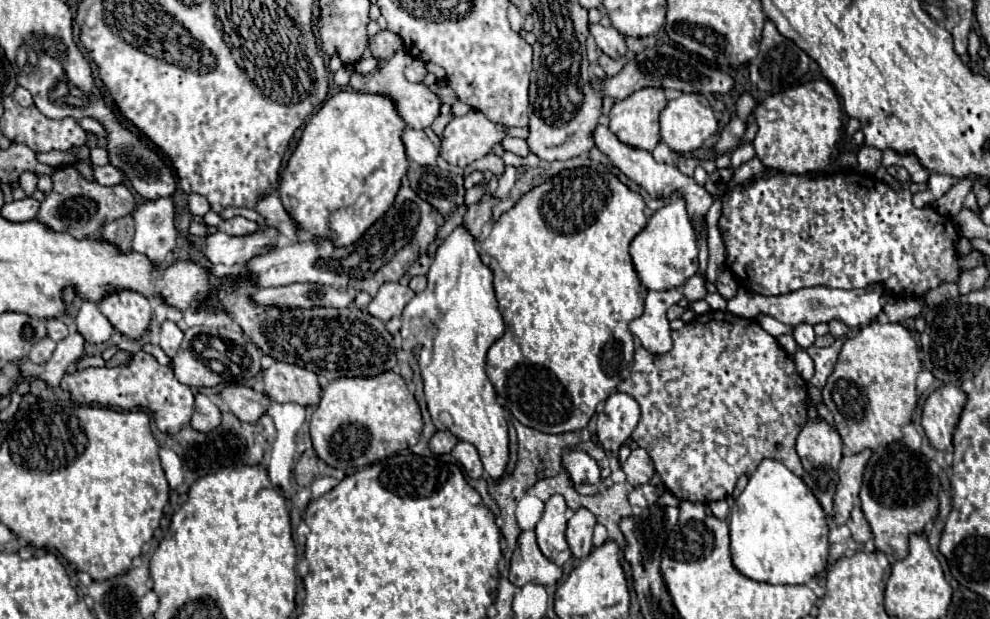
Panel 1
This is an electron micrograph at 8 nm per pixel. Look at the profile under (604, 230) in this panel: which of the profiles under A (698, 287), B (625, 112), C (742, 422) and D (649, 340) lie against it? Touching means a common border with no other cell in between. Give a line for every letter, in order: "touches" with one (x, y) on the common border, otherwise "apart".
A: apart
B: apart
C: touches (630, 367)
D: touches (628, 327)

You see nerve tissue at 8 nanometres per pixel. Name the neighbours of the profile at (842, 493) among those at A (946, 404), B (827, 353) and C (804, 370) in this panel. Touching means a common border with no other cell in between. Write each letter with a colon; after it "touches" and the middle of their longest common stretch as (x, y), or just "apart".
A: apart
B: apart
C: apart

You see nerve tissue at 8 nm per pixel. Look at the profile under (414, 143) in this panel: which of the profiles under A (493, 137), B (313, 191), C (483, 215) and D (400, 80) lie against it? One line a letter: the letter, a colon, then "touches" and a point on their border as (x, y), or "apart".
A: touches (440, 153)
B: touches (404, 146)
C: apart
D: touches (415, 128)

